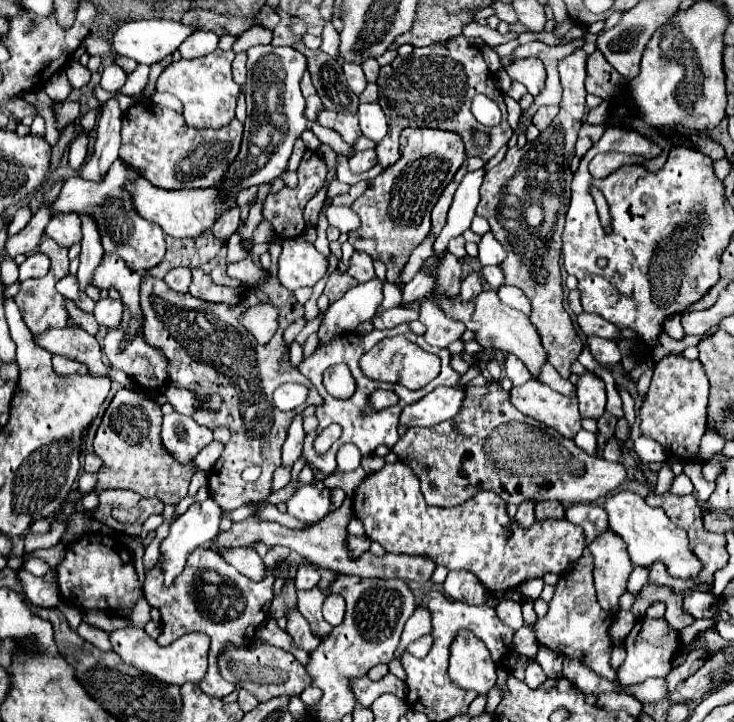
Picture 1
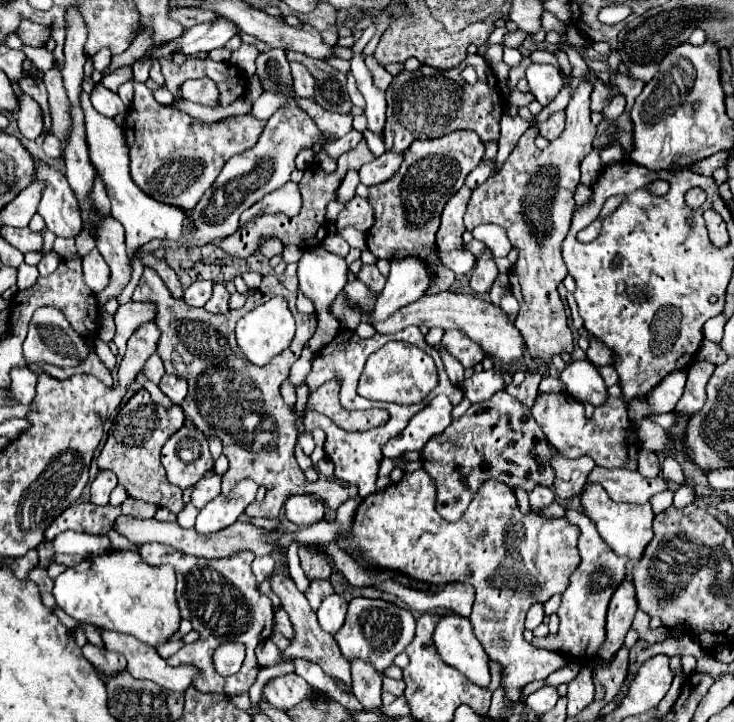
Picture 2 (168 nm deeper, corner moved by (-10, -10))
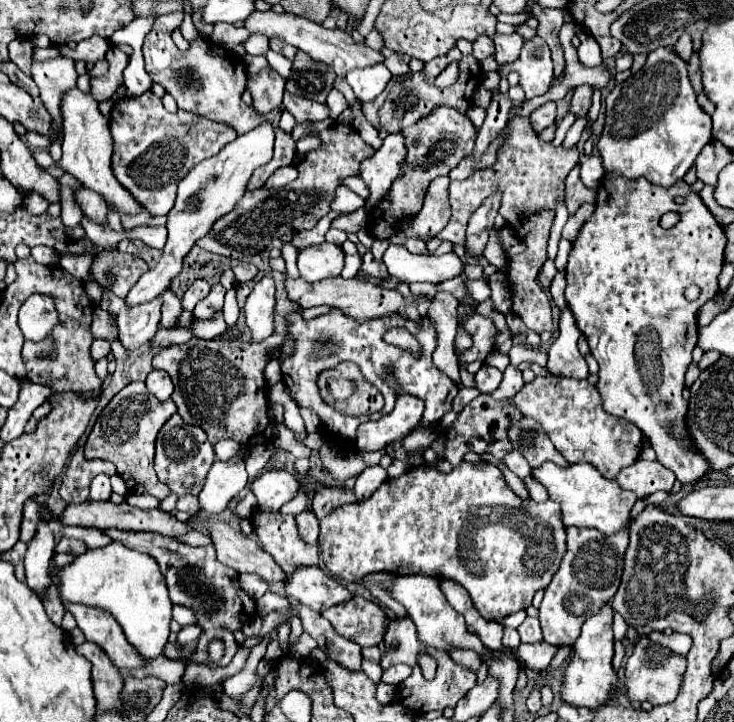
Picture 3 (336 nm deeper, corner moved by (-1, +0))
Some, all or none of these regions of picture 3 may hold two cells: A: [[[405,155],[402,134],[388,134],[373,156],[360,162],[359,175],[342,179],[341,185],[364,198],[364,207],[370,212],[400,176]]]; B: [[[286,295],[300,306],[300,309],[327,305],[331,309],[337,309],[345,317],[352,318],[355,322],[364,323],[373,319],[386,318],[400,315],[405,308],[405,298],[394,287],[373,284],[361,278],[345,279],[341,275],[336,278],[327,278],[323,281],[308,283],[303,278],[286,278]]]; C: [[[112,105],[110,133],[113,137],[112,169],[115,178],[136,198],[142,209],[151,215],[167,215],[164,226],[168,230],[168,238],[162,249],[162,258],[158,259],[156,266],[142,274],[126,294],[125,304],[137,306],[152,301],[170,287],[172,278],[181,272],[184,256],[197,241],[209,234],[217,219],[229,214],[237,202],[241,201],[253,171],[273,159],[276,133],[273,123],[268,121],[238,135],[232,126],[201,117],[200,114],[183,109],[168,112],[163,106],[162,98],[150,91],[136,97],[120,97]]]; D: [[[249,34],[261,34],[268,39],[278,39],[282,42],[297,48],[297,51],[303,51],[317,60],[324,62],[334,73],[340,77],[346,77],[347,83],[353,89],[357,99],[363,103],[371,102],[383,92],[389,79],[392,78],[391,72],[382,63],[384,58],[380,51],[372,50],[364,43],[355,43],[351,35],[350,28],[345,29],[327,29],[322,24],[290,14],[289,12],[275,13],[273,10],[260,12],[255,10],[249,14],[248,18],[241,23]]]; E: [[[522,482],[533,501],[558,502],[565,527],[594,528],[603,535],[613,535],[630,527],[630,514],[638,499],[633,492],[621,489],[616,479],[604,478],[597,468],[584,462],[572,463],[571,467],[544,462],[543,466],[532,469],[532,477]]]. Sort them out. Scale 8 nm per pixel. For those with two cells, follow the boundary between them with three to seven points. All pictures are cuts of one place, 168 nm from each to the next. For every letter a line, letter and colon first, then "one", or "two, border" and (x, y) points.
A: two, border (357, 175), (369, 191), (369, 195), (364, 199)
B: one
C: two, border (238, 136), (213, 155), (197, 163), (178, 182), (176, 197), (168, 214)
D: two, border (381, 63), (378, 62), (353, 68), (346, 76)
E: two, border (532, 477), (546, 489), (550, 499)

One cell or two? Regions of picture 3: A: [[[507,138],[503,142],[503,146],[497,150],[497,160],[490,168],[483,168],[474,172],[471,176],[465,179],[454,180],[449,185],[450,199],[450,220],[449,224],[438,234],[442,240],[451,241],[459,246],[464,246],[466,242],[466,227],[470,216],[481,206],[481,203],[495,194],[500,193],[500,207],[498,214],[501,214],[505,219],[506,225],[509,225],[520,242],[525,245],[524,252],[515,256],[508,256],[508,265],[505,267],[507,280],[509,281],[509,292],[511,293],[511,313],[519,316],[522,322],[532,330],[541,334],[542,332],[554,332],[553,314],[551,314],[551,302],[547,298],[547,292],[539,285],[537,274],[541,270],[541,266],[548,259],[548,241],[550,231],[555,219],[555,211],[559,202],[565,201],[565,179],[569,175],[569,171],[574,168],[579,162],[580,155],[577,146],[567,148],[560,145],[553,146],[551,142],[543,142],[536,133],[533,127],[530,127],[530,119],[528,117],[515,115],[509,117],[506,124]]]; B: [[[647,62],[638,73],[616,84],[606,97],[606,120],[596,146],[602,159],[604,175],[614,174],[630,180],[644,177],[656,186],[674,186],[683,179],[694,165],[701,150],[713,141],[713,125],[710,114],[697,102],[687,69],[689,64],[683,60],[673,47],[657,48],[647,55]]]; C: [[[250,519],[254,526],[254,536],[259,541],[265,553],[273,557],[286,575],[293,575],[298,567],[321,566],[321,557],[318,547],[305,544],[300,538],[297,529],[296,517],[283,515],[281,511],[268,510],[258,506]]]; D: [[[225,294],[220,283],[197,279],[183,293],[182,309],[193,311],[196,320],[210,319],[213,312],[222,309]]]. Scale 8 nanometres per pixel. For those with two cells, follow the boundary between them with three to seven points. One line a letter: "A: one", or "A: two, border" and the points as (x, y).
A: one
B: one
C: one
D: two, border (212, 283), (210, 290), (194, 306), (193, 310)

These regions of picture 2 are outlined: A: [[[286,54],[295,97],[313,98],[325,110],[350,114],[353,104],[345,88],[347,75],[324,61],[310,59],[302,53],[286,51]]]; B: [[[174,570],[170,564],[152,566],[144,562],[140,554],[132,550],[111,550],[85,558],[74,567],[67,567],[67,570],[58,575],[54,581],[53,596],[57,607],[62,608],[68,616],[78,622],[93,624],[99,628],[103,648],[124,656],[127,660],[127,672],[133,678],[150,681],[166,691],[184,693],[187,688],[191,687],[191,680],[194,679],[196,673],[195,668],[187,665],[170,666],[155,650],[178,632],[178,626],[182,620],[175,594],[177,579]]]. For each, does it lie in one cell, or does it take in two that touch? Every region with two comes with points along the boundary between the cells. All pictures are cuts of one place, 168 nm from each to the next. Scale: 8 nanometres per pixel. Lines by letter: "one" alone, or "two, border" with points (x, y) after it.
A: two, border (289, 61), (298, 61), (312, 76), (314, 80), (313, 97)
B: two, border (99, 629), (109, 628), (131, 634), (154, 648)

